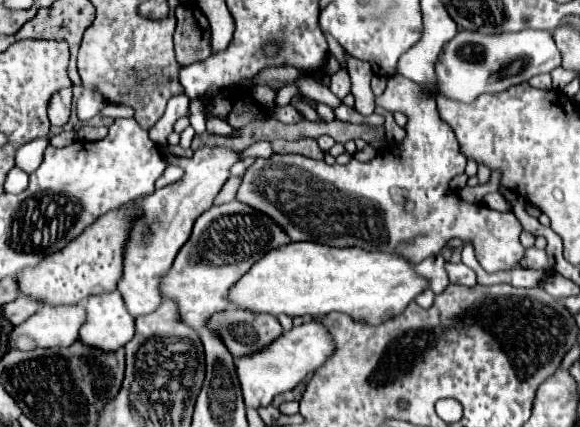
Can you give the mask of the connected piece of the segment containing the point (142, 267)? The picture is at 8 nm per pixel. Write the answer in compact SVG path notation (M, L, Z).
M168 147L160 149L160 153L166 157L168 165L182 167L184 177L144 197L138 203L140 217L136 217L136 221L132 221L130 225L130 233L128 233L128 241L124 249L122 277L116 289L120 291L128 313L134 317L148 315L162 303L162 295L158 293L158 285L162 277L168 273L170 265L174 263L178 249L190 237L194 221L206 209L212 207L214 197L222 189L224 181L230 177L228 169L238 161L238 153L226 147L202 147L202 149L196 149L192 157L176 157Z

